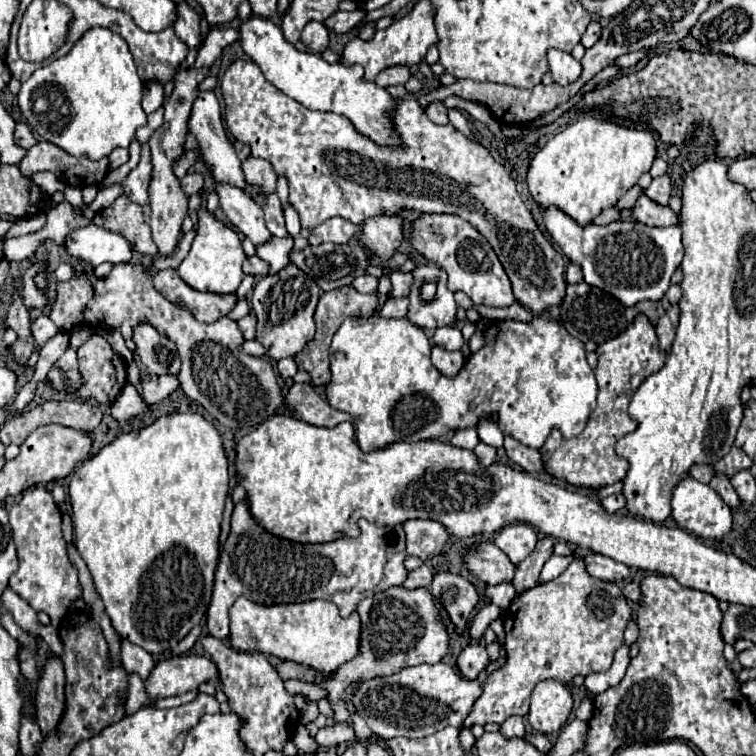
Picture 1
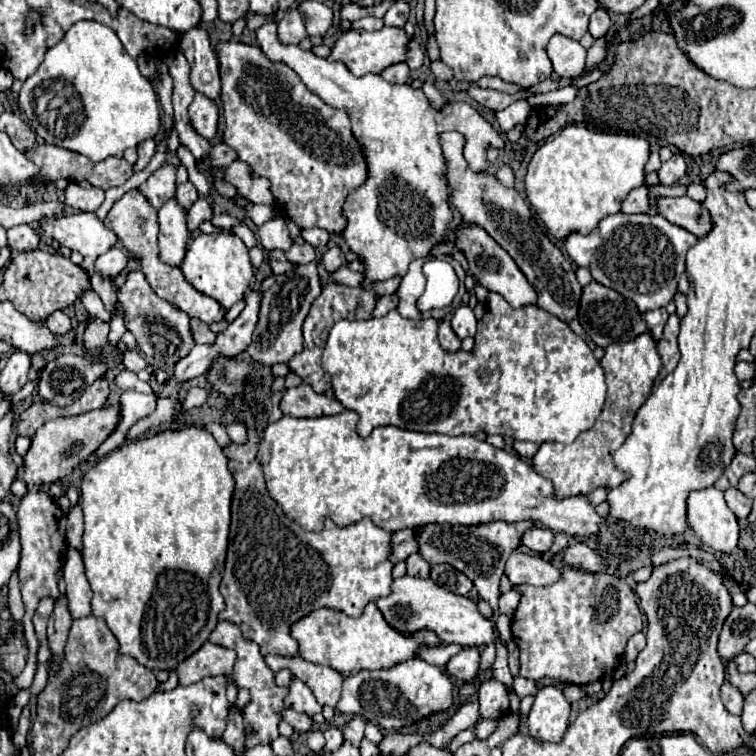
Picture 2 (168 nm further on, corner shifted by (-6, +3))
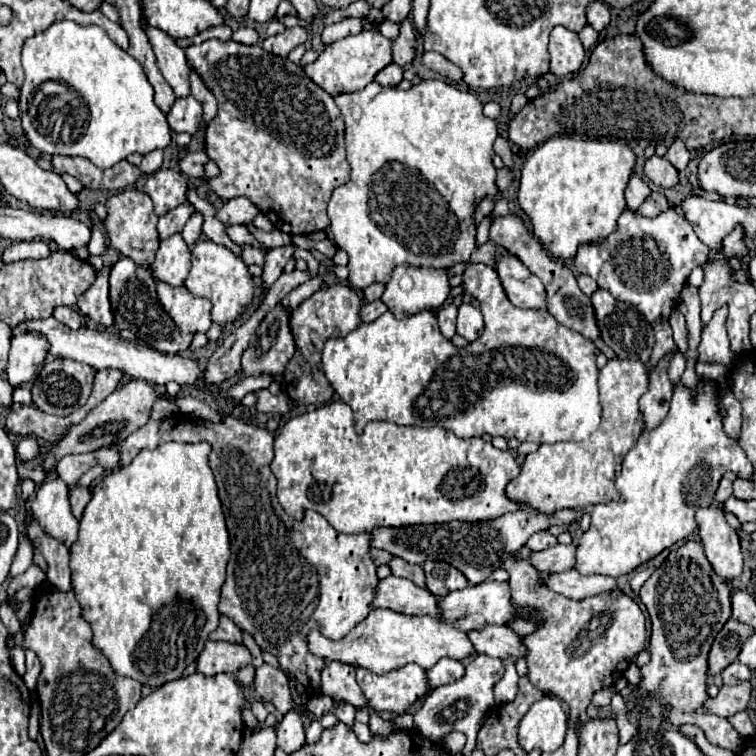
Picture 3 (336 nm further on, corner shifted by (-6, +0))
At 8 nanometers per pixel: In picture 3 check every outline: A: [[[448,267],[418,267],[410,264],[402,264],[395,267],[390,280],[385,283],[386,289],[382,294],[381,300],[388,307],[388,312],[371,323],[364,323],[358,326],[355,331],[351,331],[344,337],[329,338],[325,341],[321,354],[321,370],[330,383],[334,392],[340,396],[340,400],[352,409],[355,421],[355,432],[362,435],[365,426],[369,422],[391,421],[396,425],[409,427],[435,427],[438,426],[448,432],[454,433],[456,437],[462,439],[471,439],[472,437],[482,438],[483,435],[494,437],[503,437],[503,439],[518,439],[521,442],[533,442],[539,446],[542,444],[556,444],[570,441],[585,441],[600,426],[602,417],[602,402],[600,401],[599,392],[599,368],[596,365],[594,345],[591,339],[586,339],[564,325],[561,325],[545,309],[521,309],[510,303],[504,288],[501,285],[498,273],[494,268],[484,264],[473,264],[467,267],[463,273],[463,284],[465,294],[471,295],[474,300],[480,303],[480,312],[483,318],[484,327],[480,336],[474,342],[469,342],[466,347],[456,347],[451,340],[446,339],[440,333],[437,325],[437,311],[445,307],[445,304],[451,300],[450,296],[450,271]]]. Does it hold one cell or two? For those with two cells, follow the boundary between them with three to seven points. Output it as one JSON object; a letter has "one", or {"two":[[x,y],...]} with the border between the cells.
{"A":{"two":[[388,310],[398,318],[424,310],[429,310],[436,314]]}}

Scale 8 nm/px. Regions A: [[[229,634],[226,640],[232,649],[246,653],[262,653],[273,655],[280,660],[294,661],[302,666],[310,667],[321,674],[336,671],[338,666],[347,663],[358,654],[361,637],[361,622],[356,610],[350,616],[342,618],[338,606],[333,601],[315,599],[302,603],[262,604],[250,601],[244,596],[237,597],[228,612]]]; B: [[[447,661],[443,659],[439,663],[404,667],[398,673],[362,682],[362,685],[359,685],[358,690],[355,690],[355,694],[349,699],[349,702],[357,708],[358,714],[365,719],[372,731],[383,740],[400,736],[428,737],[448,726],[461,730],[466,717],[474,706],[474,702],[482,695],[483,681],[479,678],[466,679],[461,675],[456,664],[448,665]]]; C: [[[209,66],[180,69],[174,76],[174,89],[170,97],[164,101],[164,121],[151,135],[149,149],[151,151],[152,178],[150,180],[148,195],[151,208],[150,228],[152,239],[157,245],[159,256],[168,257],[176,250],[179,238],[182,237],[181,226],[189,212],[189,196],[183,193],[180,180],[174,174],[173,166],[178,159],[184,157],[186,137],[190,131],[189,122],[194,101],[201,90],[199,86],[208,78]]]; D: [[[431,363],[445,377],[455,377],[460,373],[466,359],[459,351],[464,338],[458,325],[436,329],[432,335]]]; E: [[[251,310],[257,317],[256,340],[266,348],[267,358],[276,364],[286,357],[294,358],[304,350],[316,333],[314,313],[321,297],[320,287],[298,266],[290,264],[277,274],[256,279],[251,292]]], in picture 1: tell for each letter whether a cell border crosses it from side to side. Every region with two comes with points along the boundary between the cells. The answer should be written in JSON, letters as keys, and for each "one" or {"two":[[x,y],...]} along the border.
{"A":"one","B":"one","C":"one","D":{"two":[[433,346],[437,345],[446,350],[458,350]]},"E":"one"}

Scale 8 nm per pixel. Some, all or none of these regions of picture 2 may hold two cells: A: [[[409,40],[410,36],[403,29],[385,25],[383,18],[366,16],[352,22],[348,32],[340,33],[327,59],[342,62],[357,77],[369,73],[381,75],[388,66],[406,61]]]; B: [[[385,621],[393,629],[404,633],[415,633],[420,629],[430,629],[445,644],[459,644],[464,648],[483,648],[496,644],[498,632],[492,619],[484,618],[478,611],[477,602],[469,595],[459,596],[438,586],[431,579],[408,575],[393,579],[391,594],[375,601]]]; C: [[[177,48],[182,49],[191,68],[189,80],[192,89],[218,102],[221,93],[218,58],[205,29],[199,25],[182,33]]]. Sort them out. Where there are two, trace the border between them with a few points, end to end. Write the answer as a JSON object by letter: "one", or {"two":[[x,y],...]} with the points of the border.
{"A":{"two":[[384,24],[381,28],[374,30],[351,29]]},"B":"one","C":"one"}

